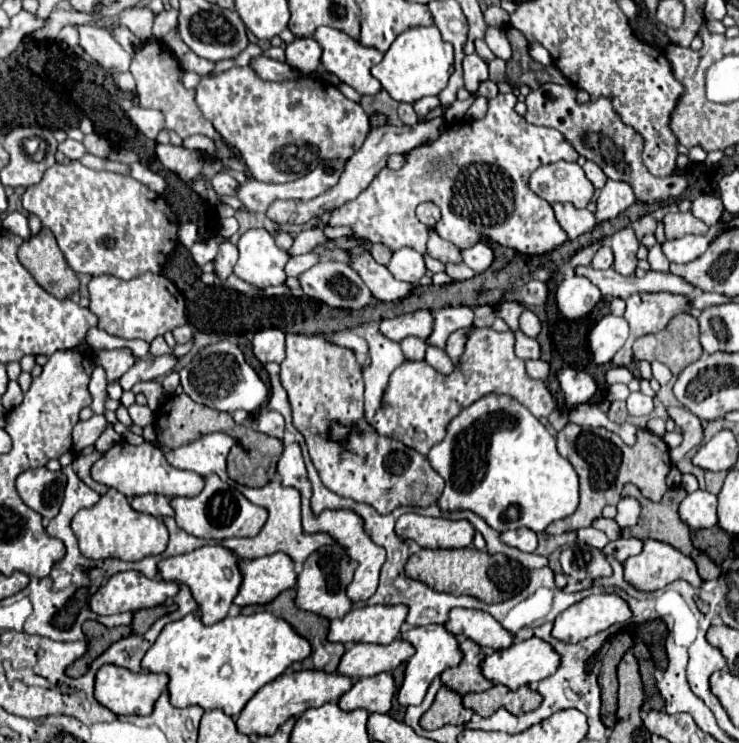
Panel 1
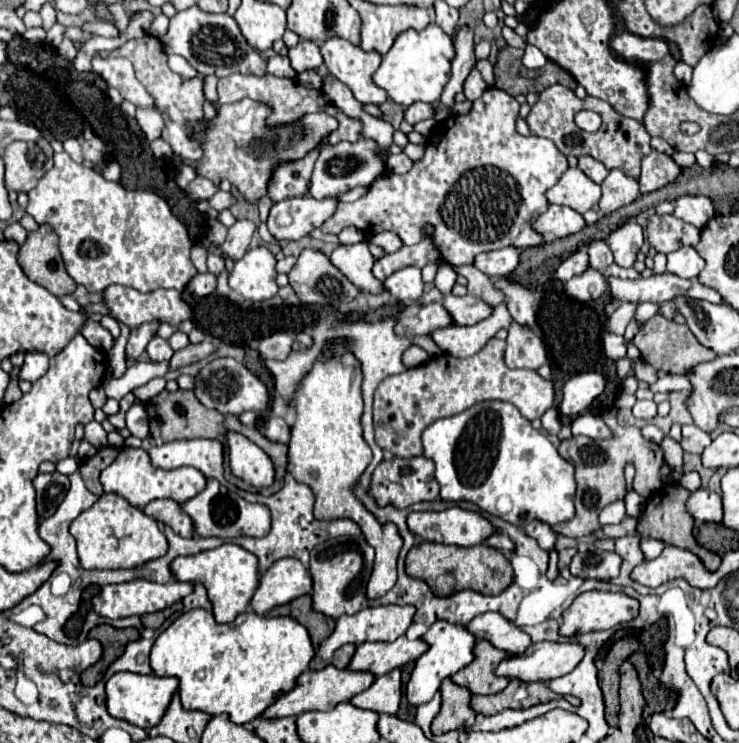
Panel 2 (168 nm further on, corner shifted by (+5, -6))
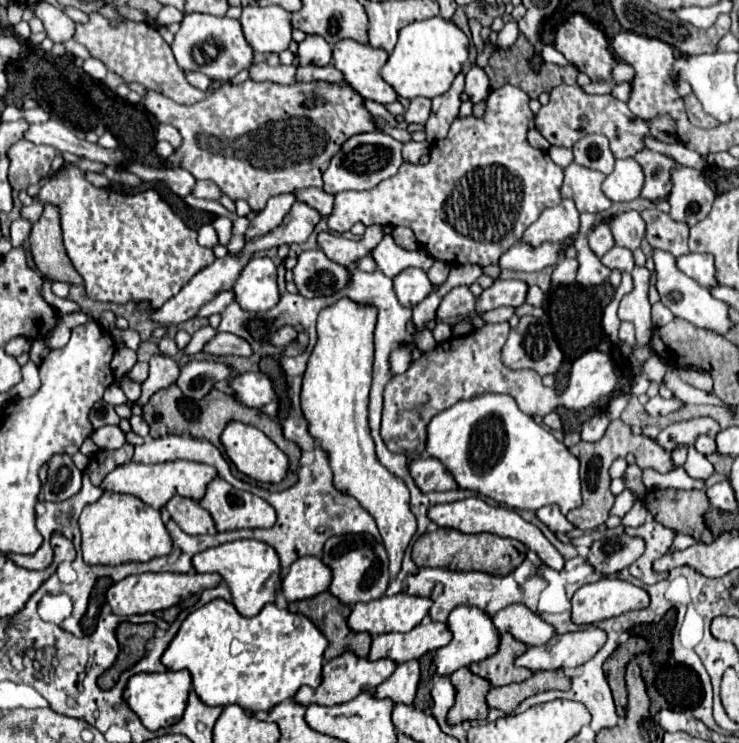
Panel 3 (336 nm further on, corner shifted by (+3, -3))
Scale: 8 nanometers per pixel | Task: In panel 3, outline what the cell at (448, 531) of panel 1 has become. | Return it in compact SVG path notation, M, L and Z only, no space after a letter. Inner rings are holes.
M473 496L473 498L465 498L465 500L459 500L459 502L451 502L451 504L437 504L437 506L429 508L427 516L437 526L441 526L441 528L455 528L455 530L459 530L463 534L489 532L489 534L495 534L495 536L501 536L501 538L519 540L529 550L533 550L541 558L541 562L547 564L549 568L555 568L555 570L563 568L563 562L565 562L563 556L549 544L549 540L543 536L543 532L537 526L533 526L531 522L525 522L515 510L509 510L509 508L503 508L503 506L489 506L481 498Z

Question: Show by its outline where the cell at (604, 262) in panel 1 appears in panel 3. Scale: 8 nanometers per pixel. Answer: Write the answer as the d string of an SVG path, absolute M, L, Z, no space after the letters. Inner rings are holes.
M601 222L601 224L597 224L597 226L589 232L589 246L591 246L591 250L593 250L599 258L615 246L613 236L611 236L611 232L609 232L609 224Z

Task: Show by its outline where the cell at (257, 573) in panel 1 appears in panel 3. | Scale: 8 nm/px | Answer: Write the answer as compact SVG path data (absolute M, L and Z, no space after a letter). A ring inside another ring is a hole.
M303 556L303 558L295 560L289 566L289 572L281 580L281 592L283 592L283 596L289 602L305 600L305 598L313 598L313 596L325 592L329 588L329 580L331 580L331 572L329 572L329 568L325 564L321 564L319 558L315 558L315 556Z

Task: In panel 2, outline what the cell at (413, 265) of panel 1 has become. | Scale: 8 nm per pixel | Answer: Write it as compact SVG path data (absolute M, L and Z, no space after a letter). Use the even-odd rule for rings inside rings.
M403 267L403 269L395 271L393 275L389 275L383 281L383 285L399 303L415 301L423 293L421 269L417 269L417 267Z

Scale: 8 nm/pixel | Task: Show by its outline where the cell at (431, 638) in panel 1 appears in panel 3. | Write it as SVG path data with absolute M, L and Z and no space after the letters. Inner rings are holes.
M457 606L451 614L449 614L449 620L447 620L447 628L449 632L453 634L451 642L443 648L439 648L435 652L435 658L433 658L433 664L435 664L435 670L437 670L437 676L449 676L453 674L455 670L463 668L463 666L469 666L473 662L481 662L489 656L493 656L493 652L497 652L497 640L499 640L499 632L493 628L491 624L491 618L481 612L479 608L465 608L465 606Z

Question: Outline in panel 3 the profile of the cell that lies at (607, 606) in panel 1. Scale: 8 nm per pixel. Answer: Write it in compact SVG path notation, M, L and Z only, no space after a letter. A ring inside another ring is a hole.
M603 578L581 586L571 598L573 624L593 624L649 606L649 594L625 580Z

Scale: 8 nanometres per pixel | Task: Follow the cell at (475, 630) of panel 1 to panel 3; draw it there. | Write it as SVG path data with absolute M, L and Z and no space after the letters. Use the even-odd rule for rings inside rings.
M511 604L491 616L493 626L499 632L509 632L515 640L527 646L541 646L553 636L553 626L543 622L535 612L523 604Z

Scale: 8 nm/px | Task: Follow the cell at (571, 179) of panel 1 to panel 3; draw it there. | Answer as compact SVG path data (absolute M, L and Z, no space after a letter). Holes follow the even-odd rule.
M573 162L565 168L561 196L571 198L579 212L599 214L613 204L601 190L603 180L605 180L605 174Z

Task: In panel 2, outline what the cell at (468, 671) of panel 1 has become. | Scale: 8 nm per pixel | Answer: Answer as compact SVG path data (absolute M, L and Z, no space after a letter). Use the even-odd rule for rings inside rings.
M479 639L475 645L475 661L457 671L451 679L457 685L467 687L473 695L493 695L509 685L509 679L497 677L495 667L507 657L507 651L493 647L487 639Z

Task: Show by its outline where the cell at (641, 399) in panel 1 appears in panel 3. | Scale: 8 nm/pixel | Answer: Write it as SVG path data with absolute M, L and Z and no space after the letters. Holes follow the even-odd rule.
M655 396L655 398L649 398L649 402L645 404L645 410L647 414L651 416L665 416L677 408L681 408L683 402L677 400L677 398L671 398L671 400L663 400L661 396Z

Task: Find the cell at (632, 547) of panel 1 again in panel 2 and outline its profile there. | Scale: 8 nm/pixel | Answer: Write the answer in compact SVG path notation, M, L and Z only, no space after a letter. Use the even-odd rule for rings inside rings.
M645 539L643 545L641 545L641 549L643 549L643 553L645 553L647 559L655 559L665 549L665 543L659 541L659 539Z

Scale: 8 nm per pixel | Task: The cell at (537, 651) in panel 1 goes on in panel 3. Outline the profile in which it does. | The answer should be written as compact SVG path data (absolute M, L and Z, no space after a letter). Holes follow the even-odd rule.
M599 628L555 634L547 644L529 648L515 660L515 664L529 668L531 672L575 668L593 658L601 644L605 644L605 632Z

